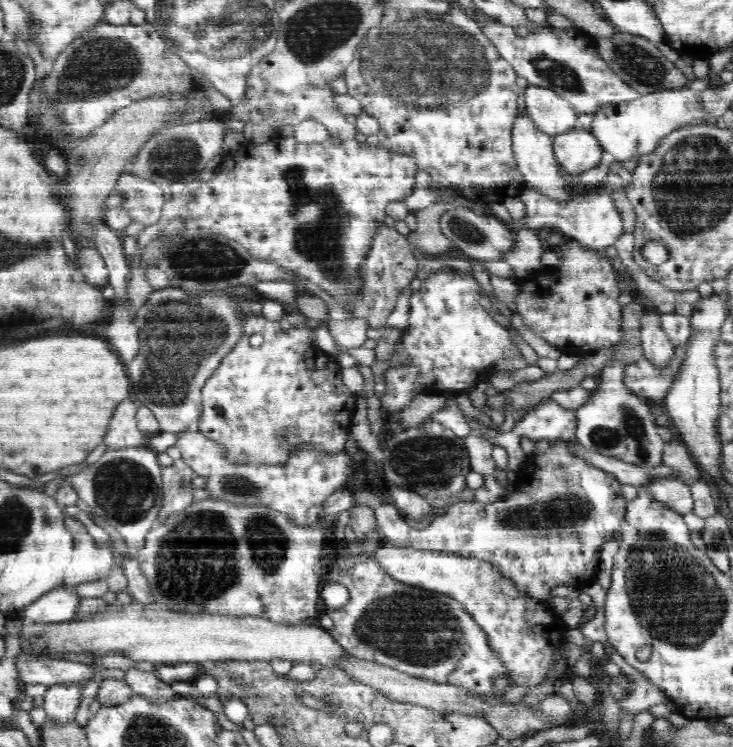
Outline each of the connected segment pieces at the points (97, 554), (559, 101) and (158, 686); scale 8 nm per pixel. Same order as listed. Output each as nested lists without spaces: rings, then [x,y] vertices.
[[[65,517],[64,524],[73,540],[72,556],[64,584],[73,587],[108,577],[116,569],[114,554],[110,548],[99,547],[84,524],[74,517]]]
[[[530,85],[522,97],[525,99],[525,112],[539,131],[555,137],[579,127],[578,113],[568,100],[556,92]]]
[[[132,668],[124,673],[125,680],[133,692],[148,698],[148,701],[165,704],[176,697],[171,685],[151,672]]]

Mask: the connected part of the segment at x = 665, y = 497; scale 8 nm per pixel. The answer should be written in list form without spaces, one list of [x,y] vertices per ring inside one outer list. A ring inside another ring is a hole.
[[[660,478],[652,480],[648,484],[638,486],[638,491],[644,489],[654,500],[664,503],[666,507],[680,513],[690,512],[694,508],[694,498],[691,488],[682,480],[672,478]]]

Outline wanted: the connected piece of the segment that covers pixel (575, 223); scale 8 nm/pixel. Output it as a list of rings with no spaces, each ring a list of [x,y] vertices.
[[[601,185],[602,193],[597,193],[598,186],[589,187],[586,195],[573,196],[566,204],[560,204],[540,191],[526,186],[520,198],[526,203],[526,216],[520,221],[507,222],[510,232],[526,227],[532,231],[539,231],[544,228],[554,228],[564,236],[571,237],[578,241],[583,247],[593,249],[601,254],[608,246],[615,246],[616,239],[624,232],[622,218],[615,208],[613,198],[610,196],[610,189],[607,185]]]

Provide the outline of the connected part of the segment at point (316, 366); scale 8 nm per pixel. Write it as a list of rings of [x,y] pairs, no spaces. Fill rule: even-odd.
[[[242,314],[244,334],[240,342],[224,356],[214,374],[206,380],[201,390],[202,412],[197,421],[197,430],[209,440],[221,446],[227,460],[239,464],[286,464],[296,448],[313,448],[325,454],[345,451],[347,436],[352,428],[356,400],[342,383],[342,367],[334,356],[316,348],[314,327],[309,320],[308,328],[291,327],[282,331],[279,321],[259,320],[256,314]],[[260,332],[264,338],[261,349],[250,344],[250,336]]]

